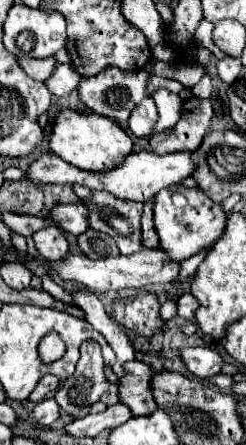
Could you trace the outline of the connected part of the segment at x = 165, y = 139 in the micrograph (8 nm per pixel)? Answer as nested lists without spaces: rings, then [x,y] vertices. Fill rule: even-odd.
[[[192,96],[182,104],[182,116],[174,124],[174,128],[152,134],[148,142],[158,154],[194,152],[198,144],[202,144],[204,134],[210,130],[212,118],[212,100]]]

